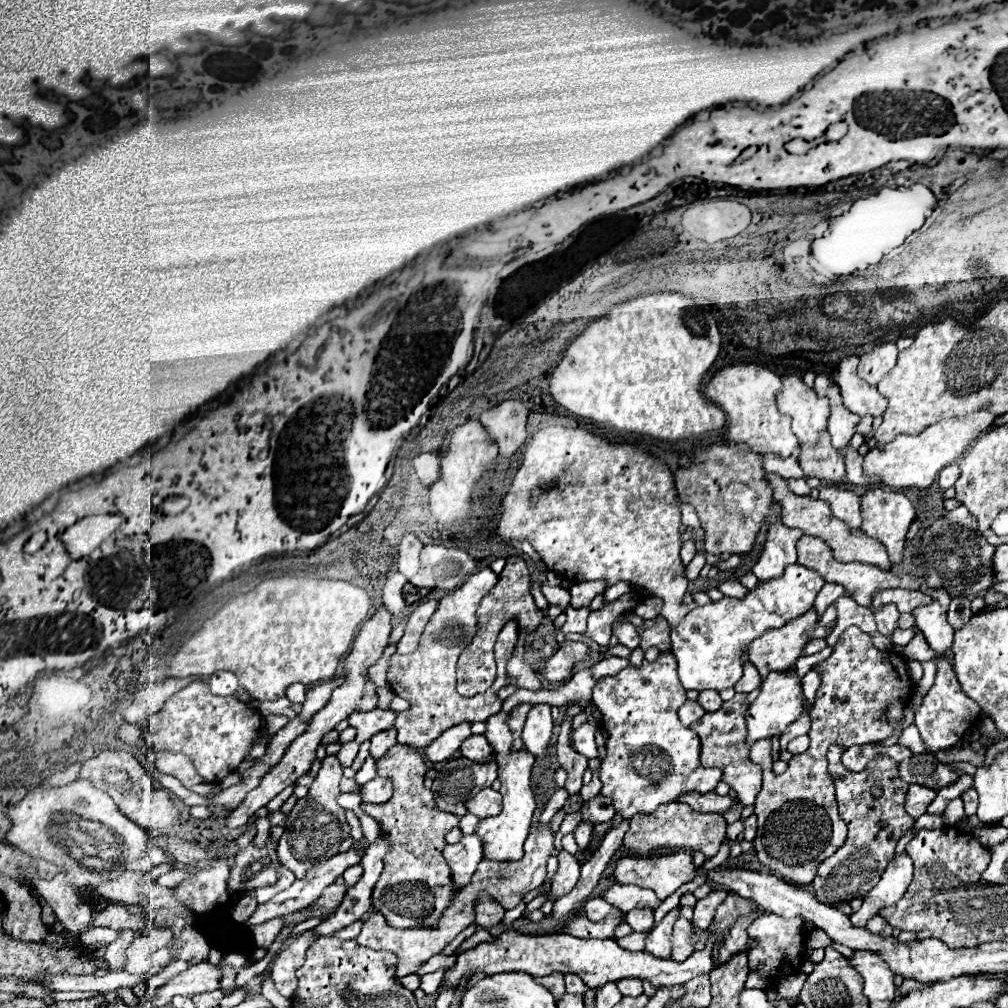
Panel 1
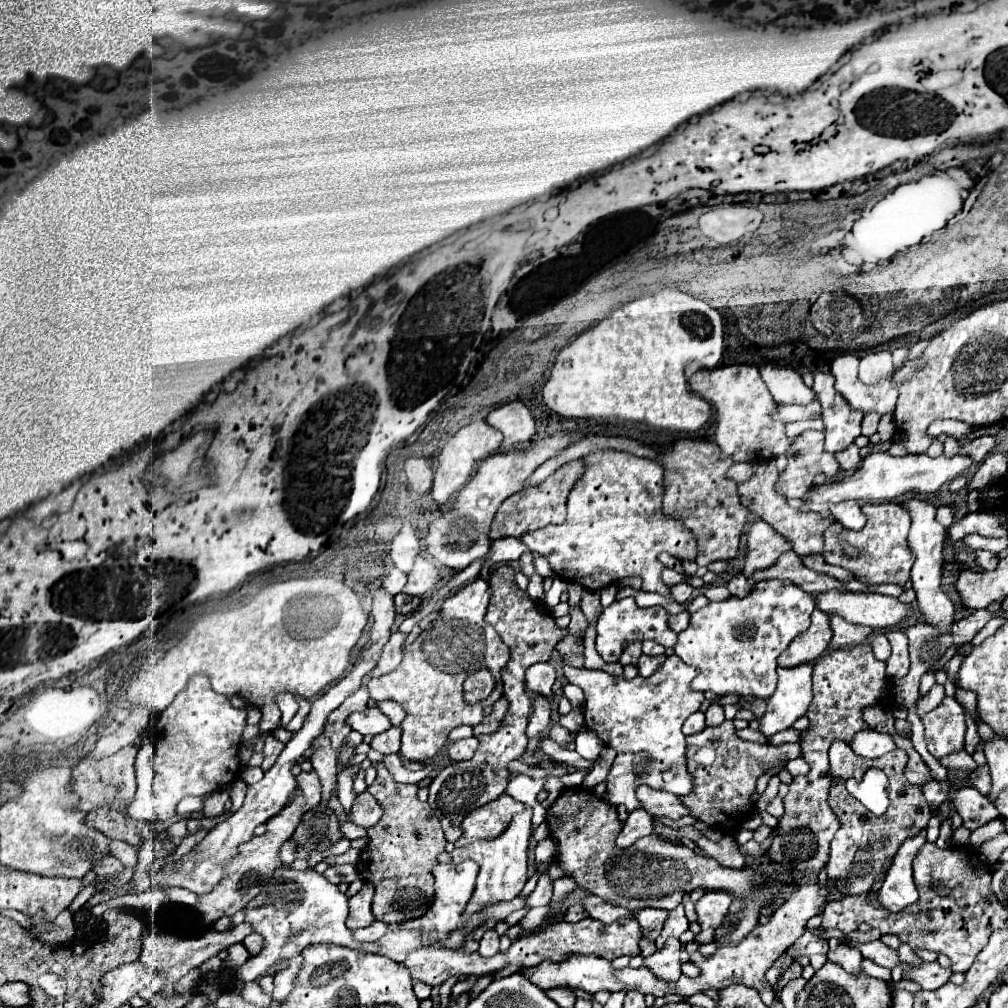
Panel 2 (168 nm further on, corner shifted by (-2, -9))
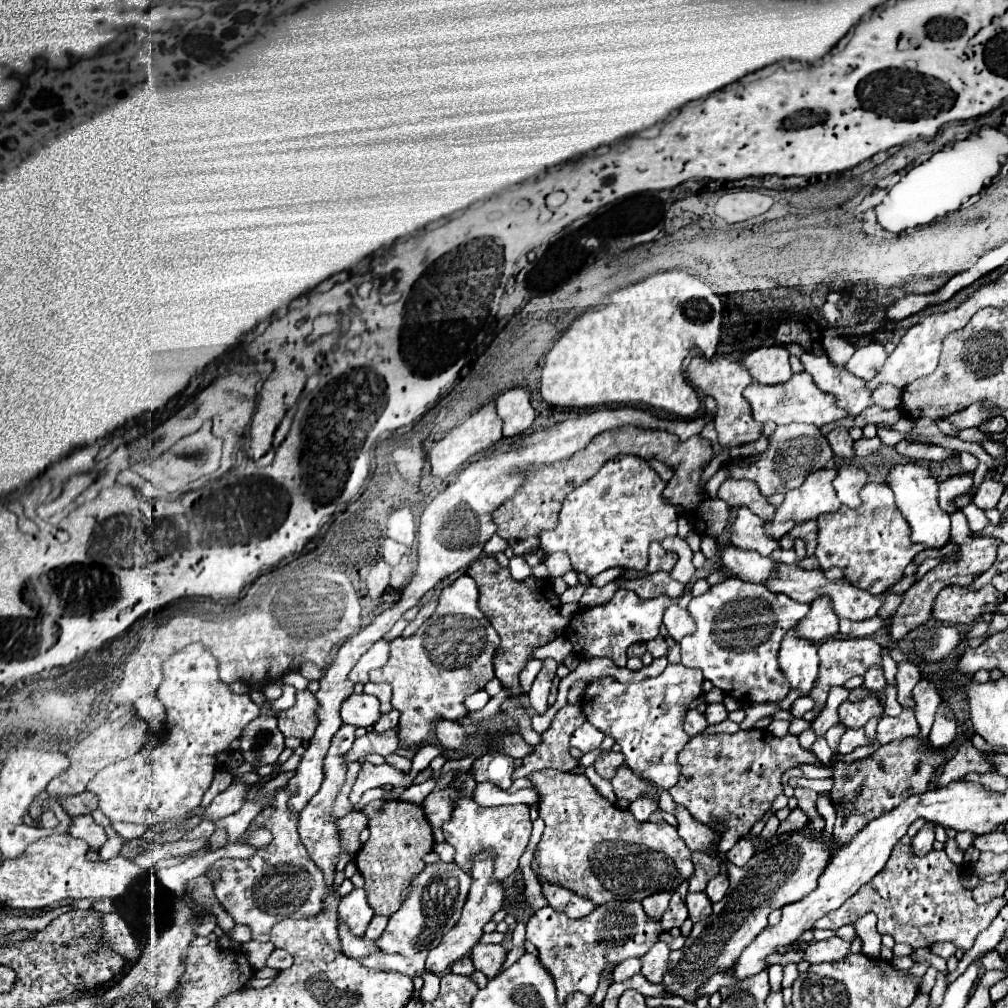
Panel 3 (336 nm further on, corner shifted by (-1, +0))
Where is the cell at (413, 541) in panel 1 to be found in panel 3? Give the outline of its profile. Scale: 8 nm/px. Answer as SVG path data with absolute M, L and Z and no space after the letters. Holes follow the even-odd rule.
M401 507L389 515L387 537L411 547L415 541L415 521L409 507Z

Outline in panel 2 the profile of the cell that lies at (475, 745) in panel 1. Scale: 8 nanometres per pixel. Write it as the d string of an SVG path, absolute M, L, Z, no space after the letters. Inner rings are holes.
M472 736L472 738L466 738L466 740L458 740L454 744L448 744L448 756L456 762L460 760L470 760L474 756L474 752L478 750L478 740Z

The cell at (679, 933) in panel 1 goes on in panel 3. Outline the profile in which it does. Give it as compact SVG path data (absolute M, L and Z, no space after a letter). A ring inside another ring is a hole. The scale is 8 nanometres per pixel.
M659 941L641 957L641 975L649 979L649 983L659 983L663 979L663 973L667 971L667 961L669 947L663 941Z

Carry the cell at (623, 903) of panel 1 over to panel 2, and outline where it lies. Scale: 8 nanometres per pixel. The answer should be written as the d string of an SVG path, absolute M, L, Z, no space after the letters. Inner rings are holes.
M588 896L582 900L582 906L586 908L586 912L596 918L596 920L602 920L604 924L610 924L618 918L634 918L636 916L636 910L630 910L630 908L624 908L624 906L614 906L598 896Z

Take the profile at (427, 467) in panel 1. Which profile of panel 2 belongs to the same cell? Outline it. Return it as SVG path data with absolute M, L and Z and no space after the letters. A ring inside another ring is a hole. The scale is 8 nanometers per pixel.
M408 458L406 464L404 464L404 470L406 470L406 476L408 476L408 482L410 486L424 494L432 488L432 478L434 478L434 470L430 466L430 462L426 458Z

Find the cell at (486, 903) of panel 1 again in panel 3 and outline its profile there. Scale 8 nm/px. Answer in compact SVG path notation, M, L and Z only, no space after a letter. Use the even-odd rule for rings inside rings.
M475 945L471 951L471 959L477 971L485 973L487 979L493 979L497 971L501 971L501 965L505 961L505 947L503 945Z

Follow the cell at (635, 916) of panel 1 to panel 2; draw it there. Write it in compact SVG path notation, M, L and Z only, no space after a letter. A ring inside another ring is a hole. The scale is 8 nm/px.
M644 908L636 914L636 920L642 928L642 934L644 938L648 940L656 940L664 922L668 918L668 910L656 910L656 908Z

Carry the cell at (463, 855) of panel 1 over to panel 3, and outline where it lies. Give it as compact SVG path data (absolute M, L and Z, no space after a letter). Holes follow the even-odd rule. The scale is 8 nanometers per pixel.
M437 861L427 865L405 893L405 901L401 901L401 909L389 917L389 925L383 935L375 941L377 949L383 953L399 953L399 955L413 955L421 949L433 949L441 943L441 937L459 921L461 909L467 901L471 877L461 871L453 863Z

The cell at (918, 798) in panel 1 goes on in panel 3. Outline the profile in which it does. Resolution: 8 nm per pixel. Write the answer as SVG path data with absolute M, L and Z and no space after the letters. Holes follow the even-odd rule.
M965 739L959 745L957 755L951 761L947 761L943 771L937 775L937 787L945 787L951 781L959 781L971 771L989 773L991 769L989 769L989 761L985 761L985 757L987 757L987 753L975 749L971 739Z

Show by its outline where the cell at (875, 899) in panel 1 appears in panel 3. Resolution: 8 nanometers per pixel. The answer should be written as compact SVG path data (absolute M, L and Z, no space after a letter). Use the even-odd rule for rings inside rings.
M925 823L921 827L921 831L917 833L917 837L911 841L911 847L913 847L915 855L925 855L925 853L929 853L929 849L933 849L933 843L935 843L935 825Z

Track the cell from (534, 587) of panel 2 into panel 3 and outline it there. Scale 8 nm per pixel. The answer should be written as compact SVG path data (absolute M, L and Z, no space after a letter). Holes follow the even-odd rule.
M511 557L507 569L511 571L511 577L515 577L517 581L523 581L525 577L531 575L531 567L527 565L527 561L523 557Z

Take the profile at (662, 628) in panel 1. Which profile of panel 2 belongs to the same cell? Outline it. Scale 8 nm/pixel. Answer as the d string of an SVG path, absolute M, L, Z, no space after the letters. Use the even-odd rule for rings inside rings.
M622 598L612 602L602 616L598 618L596 624L596 650L598 654L606 660L606 662L618 662L620 654L622 654L622 646L624 642L632 642L632 640L656 640L658 644L670 648L676 644L676 632L672 632L668 628L668 612L662 606L652 606L652 608L640 608L636 606L634 598Z

